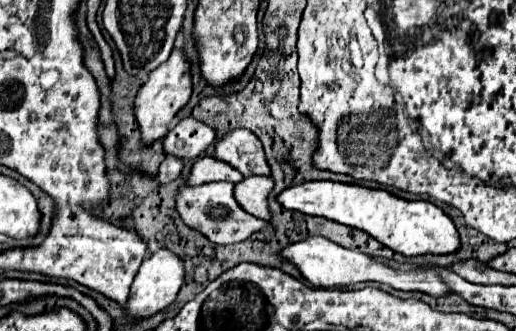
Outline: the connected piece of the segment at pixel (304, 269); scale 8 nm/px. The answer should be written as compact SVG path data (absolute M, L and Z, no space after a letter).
M309 237L303 241L291 243L291 245L283 247L277 255L281 259L293 263L299 269L299 273L315 287L343 287L343 285L375 281L375 283L385 283L397 291L419 291L419 293L427 293L431 297L447 297L451 293L451 289L439 279L439 275L435 275L431 271L399 271L385 263L379 263L377 259L373 259L365 253L339 247L337 243L331 243L325 237Z

